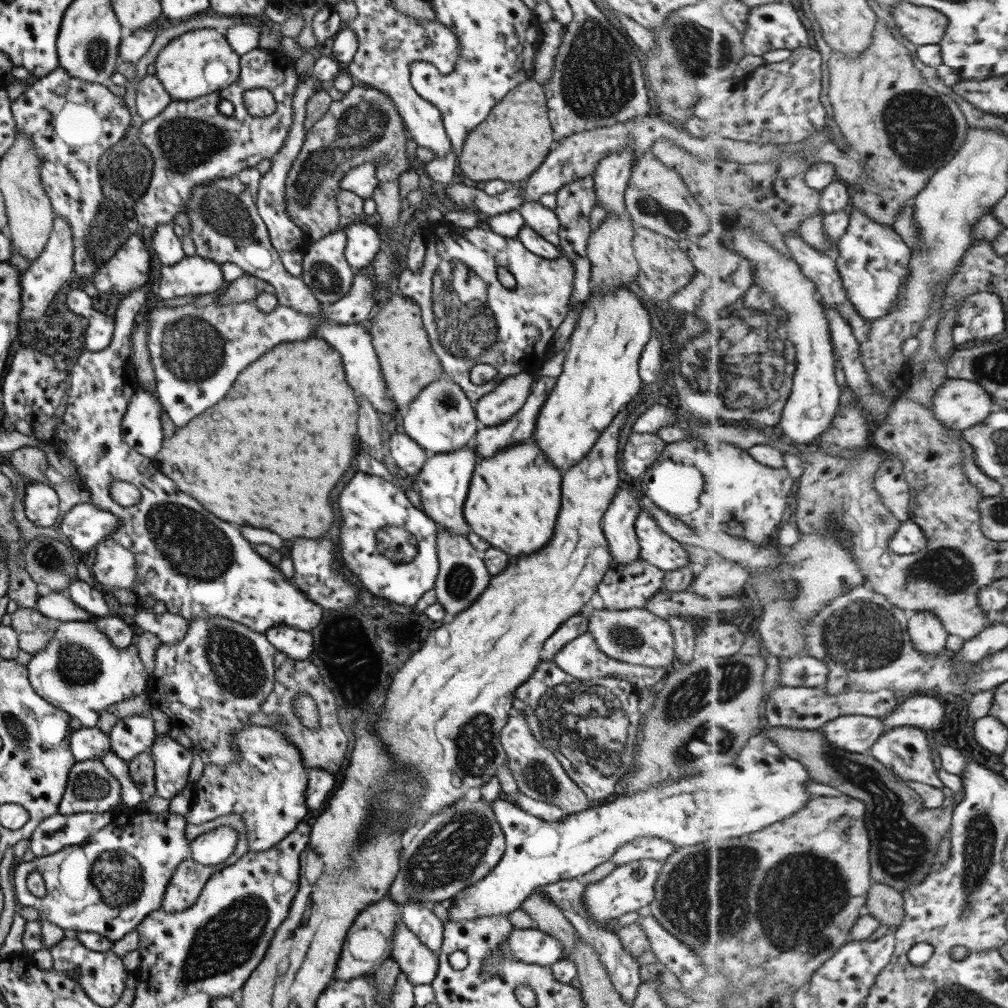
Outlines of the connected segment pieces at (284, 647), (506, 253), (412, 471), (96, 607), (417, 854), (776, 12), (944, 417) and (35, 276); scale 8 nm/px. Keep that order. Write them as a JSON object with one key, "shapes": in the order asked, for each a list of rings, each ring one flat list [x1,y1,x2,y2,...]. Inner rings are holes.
{"shapes":[[[273,625,264,632,267,642,279,653,295,661,307,659,311,652,310,631,302,631,287,625]],[[443,220,422,230,421,236,425,244,421,268,413,274,407,270,401,272,398,288,402,297,410,299,420,309,423,328,431,350,439,357,442,372,463,390,473,407,483,394,491,392,501,380,520,373,539,372,552,355,553,333,570,308,574,269,569,260,562,256,553,260,540,258,527,251,519,240,504,238,488,230,486,220,470,230,455,227],[500,267,513,276,513,290,506,290,498,282,496,271],[475,364,491,364,496,376,489,382,472,384,468,373]],[[396,427,392,428,390,434,388,454,390,460,400,468,401,472,411,479,421,470,428,455]],[[71,580,65,593,75,606,85,610,87,614,91,614,93,617,103,618,110,615,107,605,103,601,102,593,84,581]],[[477,789,465,792,465,795,455,800,453,804,441,808,439,812,431,814,427,821,417,830,409,844,400,849,398,855,397,875,387,889,387,898,397,902,400,906,407,900,425,901,429,904,450,900,461,890,475,884,475,882,490,875,492,868,499,863,504,852,504,836,499,824,493,818,491,803,481,798]],[[773,2,773,4,752,7,749,27,747,27,744,35,744,45,748,53,763,57,774,48,794,51,799,47,809,46,809,30,801,22,799,12,789,4,791,2]],[[947,380,933,397,934,415,946,427,964,431,985,422,993,412,985,388,973,380]],[[55,215,52,222,52,230,43,251,37,256,37,259,29,263,27,270,21,272,19,285,21,285,21,313,19,315,19,323,26,324,28,321,35,321,49,305,49,302,62,287,61,284,67,281,74,268,72,262,73,242,72,231,65,217]]]}

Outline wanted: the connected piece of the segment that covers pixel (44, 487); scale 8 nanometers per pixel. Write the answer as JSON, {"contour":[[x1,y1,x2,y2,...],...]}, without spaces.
{"contour":[[28,482,23,497,23,516,35,526,52,526,60,518,57,493,47,483]]}

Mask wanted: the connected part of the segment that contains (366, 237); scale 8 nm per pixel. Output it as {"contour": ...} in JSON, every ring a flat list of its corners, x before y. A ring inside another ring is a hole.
{"contour":[[354,219,344,221,340,229,345,233,344,258,354,271,360,271,372,262,381,242,377,232,367,224]]}

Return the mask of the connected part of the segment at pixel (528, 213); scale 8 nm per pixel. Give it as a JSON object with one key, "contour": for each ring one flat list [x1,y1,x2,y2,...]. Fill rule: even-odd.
{"contour":[[535,201,521,204,517,211,528,228,552,246,558,247,558,220,552,210]]}

